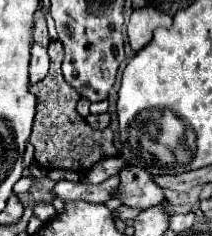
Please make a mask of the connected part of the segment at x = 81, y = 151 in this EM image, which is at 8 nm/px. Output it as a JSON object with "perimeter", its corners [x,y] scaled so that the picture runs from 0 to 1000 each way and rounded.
{"perimeter":[[[236,174],[226,191],[226,242],[236,242],[236,301],[226,318],[179,343],[170,360],[142,360],[142,394],[170,403],[170,504],[142,572],[142,606],[170,623],[160,674],[208,716],[330,716],[349,733],[406,733],[434,699],[453,699],[481,674],[557,665],[557,640],[528,597],[528,555],[453,555],[434,547],[396,496],[368,487],[358,436],[377,403],[302,343],[283,267],[302,242],[283,174]]]}

